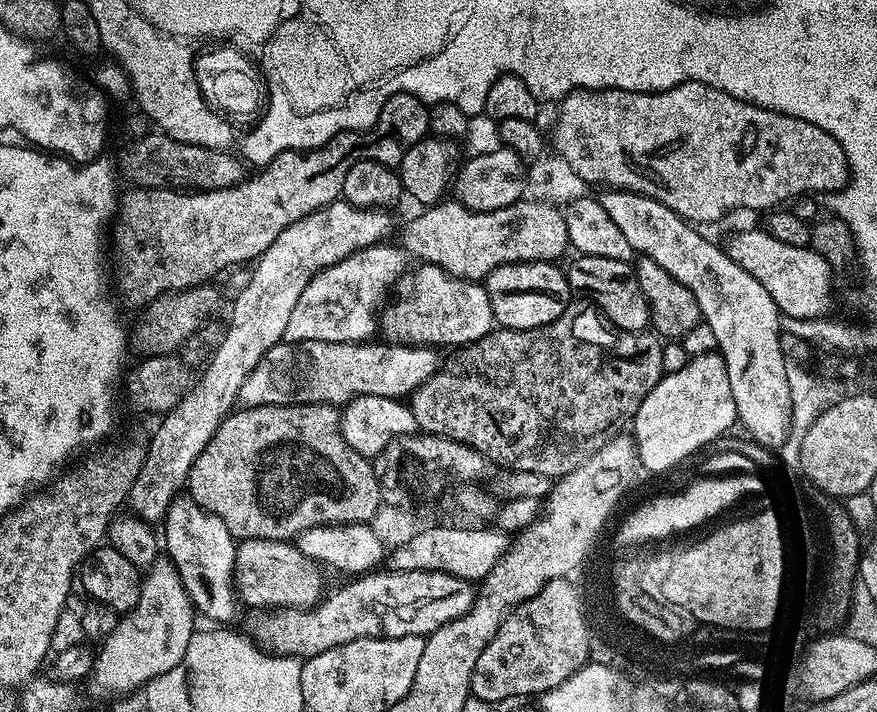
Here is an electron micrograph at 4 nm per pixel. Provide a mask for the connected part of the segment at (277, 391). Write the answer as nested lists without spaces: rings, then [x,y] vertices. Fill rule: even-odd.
[[[303,340],[300,344],[281,342],[266,351],[261,361],[242,382],[239,407],[253,408],[263,404],[331,404],[343,406],[356,396],[381,396],[391,400],[411,397],[422,382],[434,375],[438,367],[437,349],[432,346],[411,346],[379,342],[322,342]]]

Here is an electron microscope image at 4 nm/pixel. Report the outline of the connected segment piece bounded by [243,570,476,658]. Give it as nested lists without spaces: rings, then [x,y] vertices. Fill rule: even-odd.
[[[373,570],[349,580],[352,580],[349,584],[342,585],[337,592],[332,592],[329,596],[327,593],[320,603],[312,605],[311,608],[251,609],[247,613],[249,616],[244,620],[243,631],[257,647],[273,656],[307,658],[322,654],[326,650],[334,650],[334,646],[342,646],[358,638],[427,637],[429,632],[438,630],[438,626],[446,626],[446,622],[454,622],[454,618],[462,618],[462,614],[470,610],[476,597],[473,581],[441,572]]]

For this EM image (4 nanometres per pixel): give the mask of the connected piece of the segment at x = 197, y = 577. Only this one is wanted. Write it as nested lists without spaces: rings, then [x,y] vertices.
[[[177,494],[168,506],[162,527],[163,551],[178,570],[188,597],[192,600],[193,609],[199,615],[201,612],[208,620],[217,620],[217,625],[227,625],[227,620],[236,616],[238,597],[232,582],[237,541],[230,530],[226,530],[226,522],[198,506],[198,502],[194,502],[191,496]]]

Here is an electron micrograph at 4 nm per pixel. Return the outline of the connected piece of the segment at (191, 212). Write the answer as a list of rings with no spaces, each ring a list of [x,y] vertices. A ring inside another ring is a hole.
[[[398,93],[397,96],[391,97],[388,102],[382,107],[380,120],[377,121],[375,127],[369,128],[367,131],[342,132],[334,137],[331,143],[325,144],[323,147],[314,148],[311,150],[297,150],[278,154],[276,158],[270,161],[269,164],[261,167],[258,174],[251,180],[245,178],[240,183],[235,184],[232,188],[223,188],[222,190],[214,190],[213,192],[197,191],[195,194],[189,194],[184,190],[175,188],[134,188],[129,187],[128,193],[119,197],[118,203],[114,209],[115,223],[112,228],[112,248],[116,251],[116,260],[120,264],[125,264],[128,269],[124,272],[124,277],[120,280],[120,288],[124,291],[124,296],[130,303],[135,306],[143,306],[164,296],[167,292],[180,292],[184,288],[194,288],[205,283],[207,276],[216,276],[223,268],[232,268],[235,264],[244,264],[247,260],[256,262],[260,256],[271,246],[271,243],[278,238],[278,234],[282,230],[286,230],[291,223],[298,222],[299,219],[306,218],[311,212],[326,207],[327,204],[334,203],[341,199],[344,191],[344,183],[346,182],[346,174],[350,170],[350,166],[354,166],[354,162],[359,160],[373,160],[374,162],[382,162],[389,166],[398,166],[402,162],[402,158],[406,154],[406,150],[410,150],[410,146],[414,146],[418,141],[424,139],[430,132],[430,108],[424,101],[415,97],[410,93]]]

